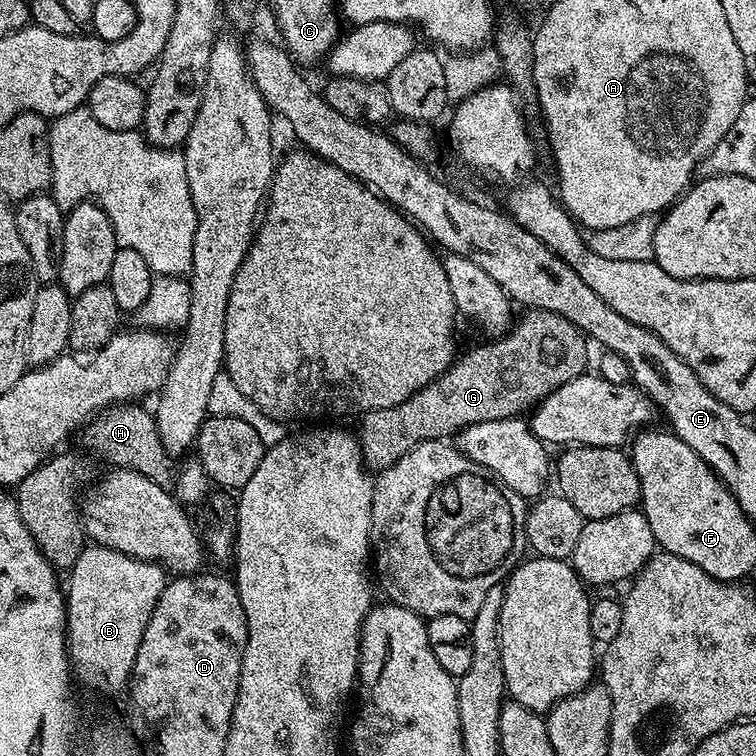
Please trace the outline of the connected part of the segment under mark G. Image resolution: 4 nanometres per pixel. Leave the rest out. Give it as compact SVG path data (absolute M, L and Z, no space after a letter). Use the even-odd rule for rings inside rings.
M533 308L523 314L525 316L521 320L519 317L504 335L484 342L488 344L480 344L477 348L470 349L464 357L461 355L451 368L437 376L431 384L425 384L414 392L410 398L406 398L406 402L363 413L361 420L364 421L360 424L358 439L365 465L372 470L383 470L398 462L402 454L414 450L414 446L427 440L447 441L466 426L474 426L478 422L498 422L523 417L531 413L536 405L542 403L558 386L585 375L589 341L574 322L550 310Z

